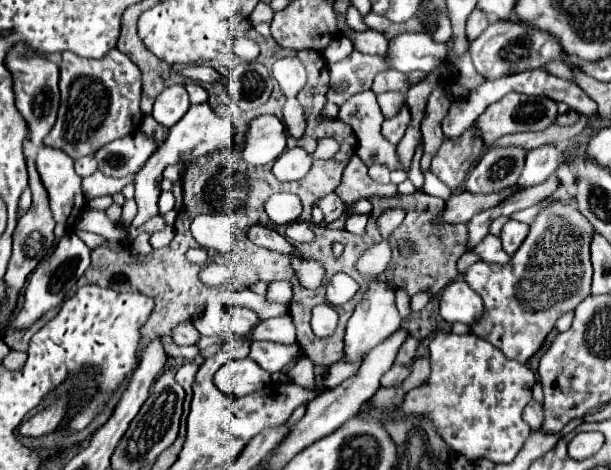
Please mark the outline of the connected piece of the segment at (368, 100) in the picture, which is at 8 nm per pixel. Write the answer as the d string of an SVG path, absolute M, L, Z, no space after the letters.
M373 91L357 93L353 99L345 101L337 115L339 121L351 125L351 129L357 135L357 155L363 159L363 163L369 165L385 165L391 171L401 169L401 161L397 157L397 145L389 143L381 135L381 123L383 115L377 105Z

